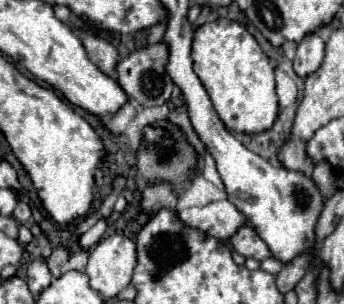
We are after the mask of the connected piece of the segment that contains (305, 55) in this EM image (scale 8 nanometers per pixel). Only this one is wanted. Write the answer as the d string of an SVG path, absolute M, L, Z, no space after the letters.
M309 35L305 37L299 47L297 47L297 55L293 59L293 69L299 77L307 77L313 71L319 69L319 65L323 63L323 49L325 43L321 39L321 35Z

